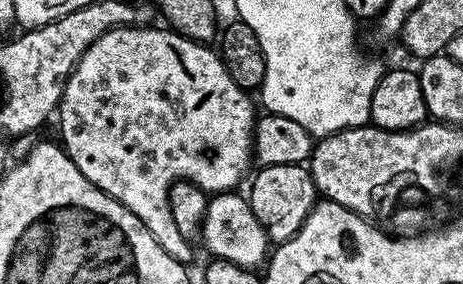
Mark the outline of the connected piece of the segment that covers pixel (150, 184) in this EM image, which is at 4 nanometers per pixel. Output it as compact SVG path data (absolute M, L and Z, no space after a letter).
M118 26L105 32L105 36L98 38L89 47L85 56L81 56L81 60L75 65L75 71L69 76L63 89L63 99L59 101L57 111L59 134L63 137L61 139L63 149L73 160L73 164L77 164L79 171L93 185L104 190L110 198L115 198L125 208L129 208L129 212L133 212L133 216L137 216L137 220L141 220L141 224L145 224L145 228L149 228L149 232L155 237L157 244L161 244L161 248L165 248L165 252L169 252L169 256L173 256L173 260L187 264L190 263L192 243L185 236L181 236L181 228L177 228L177 220L173 220L173 208L169 204L171 186L175 182L192 182L212 195L234 191L238 187L235 185L243 177L245 177L244 179L248 177L253 166L257 113L255 114L255 106L251 103L252 95L239 87L233 80L233 76L229 76L222 57L210 45L195 42L183 34L176 34L170 28L155 29L151 26Z

